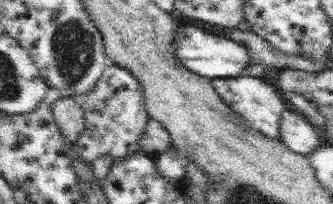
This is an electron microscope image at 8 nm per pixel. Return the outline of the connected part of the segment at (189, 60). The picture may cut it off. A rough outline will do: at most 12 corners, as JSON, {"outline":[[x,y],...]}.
{"outline":[[177,23],[174,56],[211,78],[245,75],[249,50]]}

